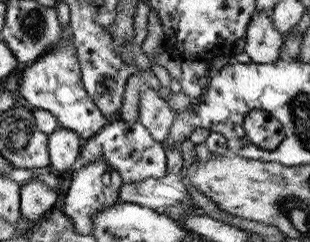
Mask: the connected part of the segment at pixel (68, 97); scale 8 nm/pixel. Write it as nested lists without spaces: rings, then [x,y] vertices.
[[[62,42],[53,51],[47,53],[41,60],[27,65],[22,72],[19,85],[20,96],[27,100],[36,110],[44,110],[57,117],[60,127],[69,127],[75,131],[83,141],[87,141],[97,132],[101,131],[106,124],[114,123],[103,116],[98,108],[89,100],[88,94],[82,82],[82,74],[75,47]]]

